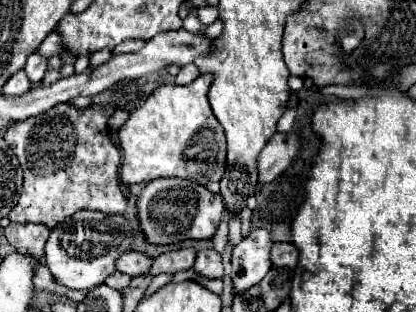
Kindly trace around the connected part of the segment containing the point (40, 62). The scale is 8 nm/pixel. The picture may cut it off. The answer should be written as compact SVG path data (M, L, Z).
M33 53L33 55L27 57L25 73L29 75L29 79L31 79L33 85L41 83L45 71L47 71L47 57L43 57L43 55L39 55L39 53Z

